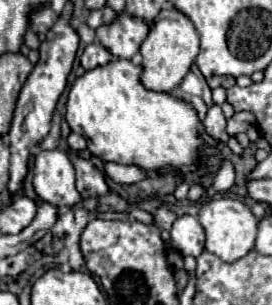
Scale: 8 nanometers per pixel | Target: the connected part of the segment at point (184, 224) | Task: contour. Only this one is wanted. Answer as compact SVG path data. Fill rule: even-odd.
M183 215L173 223L171 229L171 247L175 251L179 251L183 257L191 255L197 257L203 251L203 243L205 243L205 231L199 225L197 217L191 215Z

